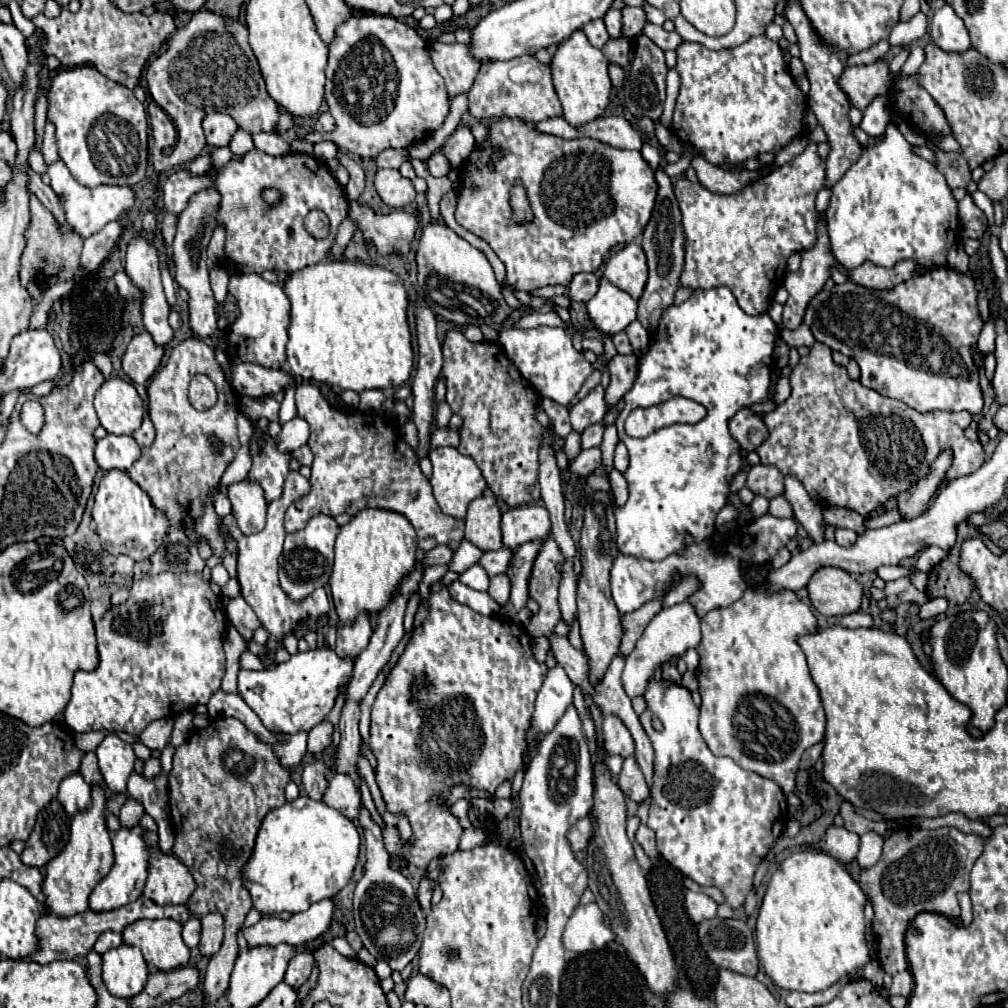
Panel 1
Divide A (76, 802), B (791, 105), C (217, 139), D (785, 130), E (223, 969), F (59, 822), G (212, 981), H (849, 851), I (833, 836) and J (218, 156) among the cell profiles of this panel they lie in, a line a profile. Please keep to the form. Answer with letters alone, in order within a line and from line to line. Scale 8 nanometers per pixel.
A
B D
C
E G
F
H I
J

